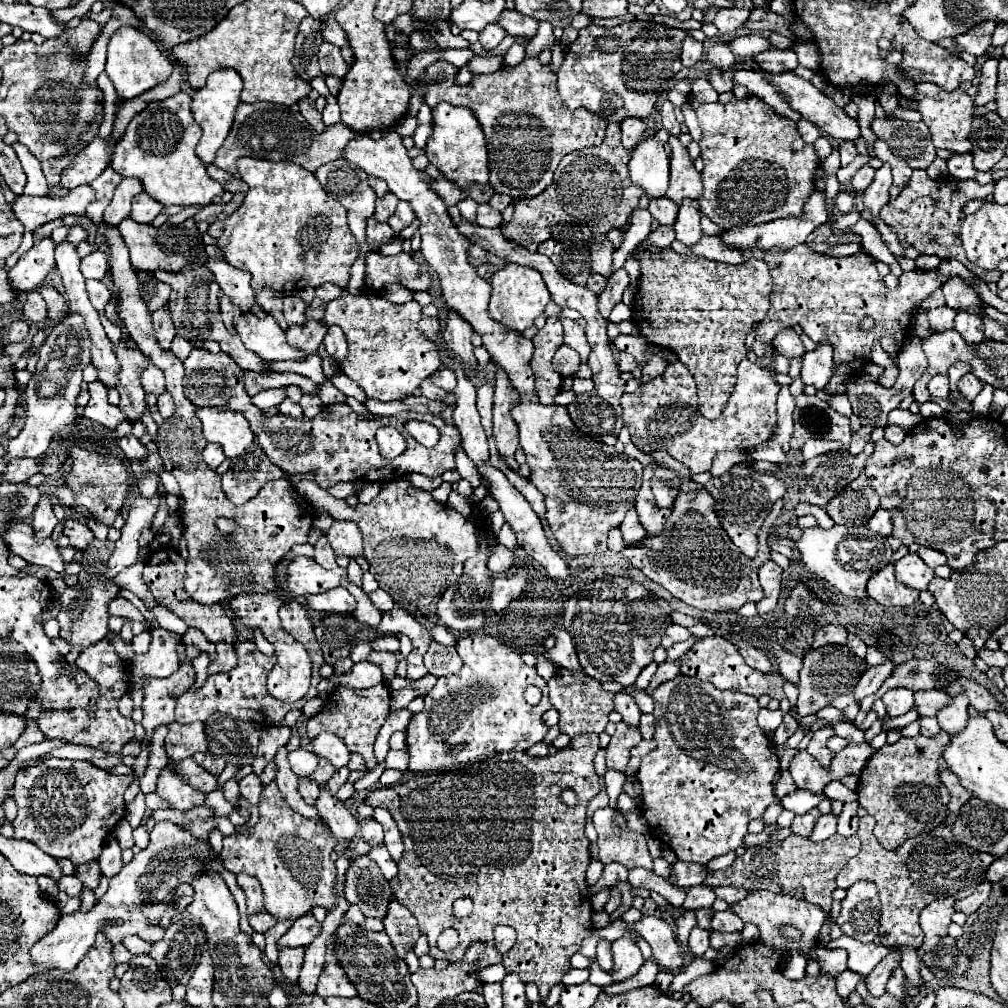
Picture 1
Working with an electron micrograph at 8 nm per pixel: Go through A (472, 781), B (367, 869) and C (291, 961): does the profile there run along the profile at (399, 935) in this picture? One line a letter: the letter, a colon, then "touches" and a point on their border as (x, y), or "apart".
A: touches (411, 913)
B: touches (388, 909)
C: apart

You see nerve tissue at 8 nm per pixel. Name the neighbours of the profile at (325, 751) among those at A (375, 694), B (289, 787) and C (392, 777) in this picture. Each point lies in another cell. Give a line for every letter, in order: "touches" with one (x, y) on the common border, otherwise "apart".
A: touches (336, 736)
B: apart
C: apart

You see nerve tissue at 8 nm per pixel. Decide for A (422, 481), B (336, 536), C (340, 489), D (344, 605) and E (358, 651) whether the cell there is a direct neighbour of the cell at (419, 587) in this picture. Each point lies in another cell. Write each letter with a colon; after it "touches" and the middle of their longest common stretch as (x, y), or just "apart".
A: touches (415, 486)
B: touches (358, 528)
C: touches (334, 495)
D: apart
E: apart

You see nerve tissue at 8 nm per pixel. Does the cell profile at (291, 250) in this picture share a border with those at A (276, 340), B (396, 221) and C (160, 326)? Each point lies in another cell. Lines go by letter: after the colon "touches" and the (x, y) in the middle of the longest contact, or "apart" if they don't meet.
A: apart
B: apart
C: apart

